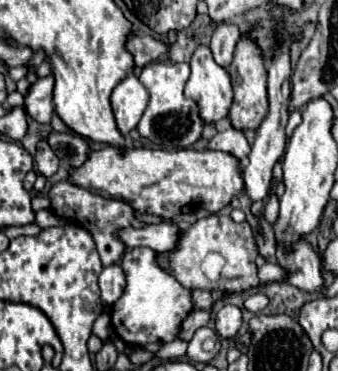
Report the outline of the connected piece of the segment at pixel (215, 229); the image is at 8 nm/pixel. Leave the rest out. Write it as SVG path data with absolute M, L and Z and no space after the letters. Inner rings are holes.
M211 214L207 218L197 220L195 224L191 224L189 228L183 230L181 240L177 244L177 250L173 254L165 254L167 262L169 262L169 270L171 274L189 290L221 290L221 292L245 292L251 288L257 288L259 276L257 276L257 266L255 266L255 258L257 258L257 242L255 242L255 232L251 228L249 222L243 224L235 224L227 214ZM209 252L219 252L227 264L223 270L223 280L221 282L211 282L207 278L203 278L201 272L201 262Z

